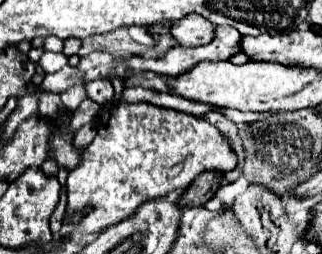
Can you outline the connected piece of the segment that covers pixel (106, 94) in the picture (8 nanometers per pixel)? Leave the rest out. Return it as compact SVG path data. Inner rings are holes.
M109 79L91 81L85 85L85 89L87 89L87 95L100 106L110 105L113 100L114 90Z

